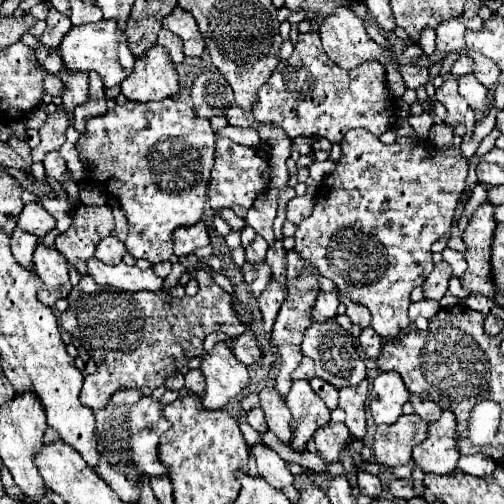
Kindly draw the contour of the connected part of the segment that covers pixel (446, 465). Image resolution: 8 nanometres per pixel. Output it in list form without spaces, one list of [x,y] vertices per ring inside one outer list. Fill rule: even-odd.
[[[444,410],[442,416],[428,426],[428,438],[414,446],[412,460],[422,472],[448,474],[456,470],[460,452],[456,448],[456,418],[450,410]]]

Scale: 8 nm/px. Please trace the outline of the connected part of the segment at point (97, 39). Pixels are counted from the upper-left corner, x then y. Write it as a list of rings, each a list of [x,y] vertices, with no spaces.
[[[100,20],[88,26],[72,26],[62,38],[58,48],[62,62],[68,70],[94,70],[100,74],[104,88],[112,88],[124,80],[124,74],[132,70],[136,56],[126,46],[126,36],[116,28],[116,20]]]

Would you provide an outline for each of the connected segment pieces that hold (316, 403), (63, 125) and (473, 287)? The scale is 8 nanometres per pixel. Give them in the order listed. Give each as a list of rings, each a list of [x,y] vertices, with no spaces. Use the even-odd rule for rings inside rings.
[[[294,380],[288,396],[286,396],[286,406],[292,412],[292,444],[296,450],[302,450],[306,442],[314,436],[314,432],[324,426],[330,420],[330,410],[328,406],[312,392],[310,384],[306,380]]]
[[[62,108],[46,118],[44,126],[38,130],[40,132],[40,144],[32,150],[32,162],[42,162],[46,152],[60,150],[60,146],[66,142],[68,122],[70,122],[70,112],[68,112],[68,116],[64,116]]]
[[[482,204],[472,216],[472,220],[468,222],[466,232],[462,234],[462,240],[468,246],[464,254],[468,262],[468,270],[462,276],[462,286],[470,292],[478,292],[488,298],[496,294],[494,278],[490,278],[490,272],[492,272],[490,256],[492,256],[494,230],[496,230],[494,206]]]

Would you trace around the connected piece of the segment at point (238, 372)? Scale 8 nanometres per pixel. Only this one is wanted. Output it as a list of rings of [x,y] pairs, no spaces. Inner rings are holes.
[[[218,342],[210,354],[202,356],[200,370],[206,380],[202,404],[208,410],[222,410],[232,400],[244,396],[250,386],[246,364],[238,362],[226,342]]]

